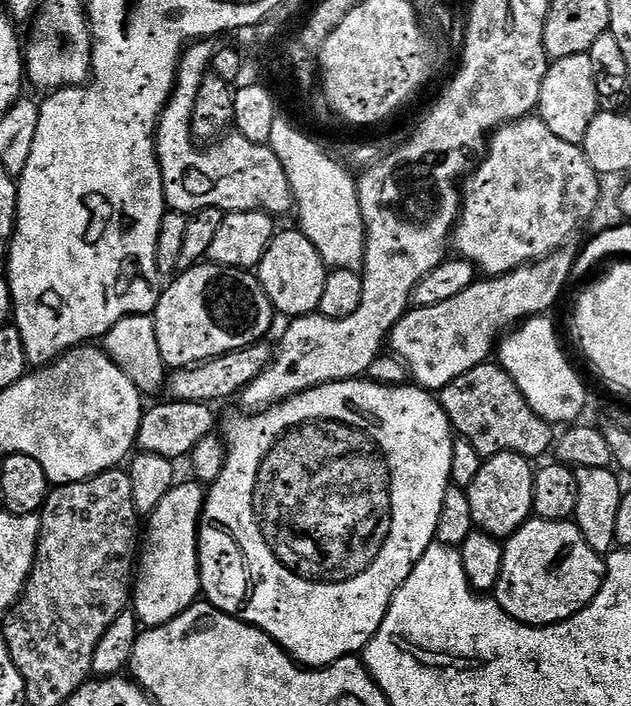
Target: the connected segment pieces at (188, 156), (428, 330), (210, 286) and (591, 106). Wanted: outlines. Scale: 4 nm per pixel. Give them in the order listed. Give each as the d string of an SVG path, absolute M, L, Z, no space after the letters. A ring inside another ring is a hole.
M192 42L185 48L183 57L180 61L180 68L176 72L176 88L172 91L172 96L168 99L168 105L164 108L164 113L160 115L160 122L156 126L156 157L160 159L160 169L162 170L162 178L164 179L164 202L165 205L173 212L183 212L185 214L191 214L202 210L203 208L221 208L226 214L229 212L267 212L269 216L273 218L279 218L284 216L288 211L293 211L294 197L292 194L292 186L290 184L290 178L286 174L286 170L282 166L282 162L278 158L278 154L274 154L274 150L268 144L255 144L250 142L250 138L239 134L229 134L219 142L213 143L209 152L203 152L197 141L192 134L192 111L194 110L194 98L198 98L198 86L202 82L202 78L208 75L211 66L212 58L214 55L214 48L211 48L211 43L208 42Z
M568 246L559 248L558 251L550 253L545 260L538 260L534 264L523 264L505 276L477 279L466 290L462 290L458 298L450 298L450 302L438 302L438 306L425 308L413 307L405 312L404 317L393 328L390 337L391 351L408 365L411 379L419 387L425 390L439 390L446 387L450 382L454 382L454 378L466 374L466 370L474 370L474 366L485 363L491 357L488 356L491 352L493 355L498 344L495 336L499 332L507 333L513 326L531 317L553 311L551 308L559 302L568 279L573 279L574 276L577 253L571 252L570 249Z
M201 262L192 268L183 269L176 278L169 288L167 285L161 291L154 313L158 350L169 369L190 368L203 360L213 360L222 354L248 348L251 344L259 344L267 337L264 335L272 328L274 309L255 271Z
M574 54L570 58L551 61L548 73L542 82L542 94L538 115L551 132L558 134L562 142L583 145L586 130L594 122L596 113L601 111L600 95L594 82L594 66L586 54Z

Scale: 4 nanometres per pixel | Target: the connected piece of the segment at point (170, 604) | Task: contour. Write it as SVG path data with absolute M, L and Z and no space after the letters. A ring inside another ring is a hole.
M177 483L157 504L146 520L138 567L134 572L134 591L130 597L136 619L145 629L157 628L182 614L201 599L200 525L204 516L206 492L199 483Z

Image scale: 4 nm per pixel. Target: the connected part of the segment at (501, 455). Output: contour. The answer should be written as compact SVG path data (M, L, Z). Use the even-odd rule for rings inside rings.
M499 452L496 456L487 457L471 485L466 489L473 525L481 532L488 532L497 538L507 538L515 534L533 515L534 502L534 464L527 456L519 456L516 452Z

